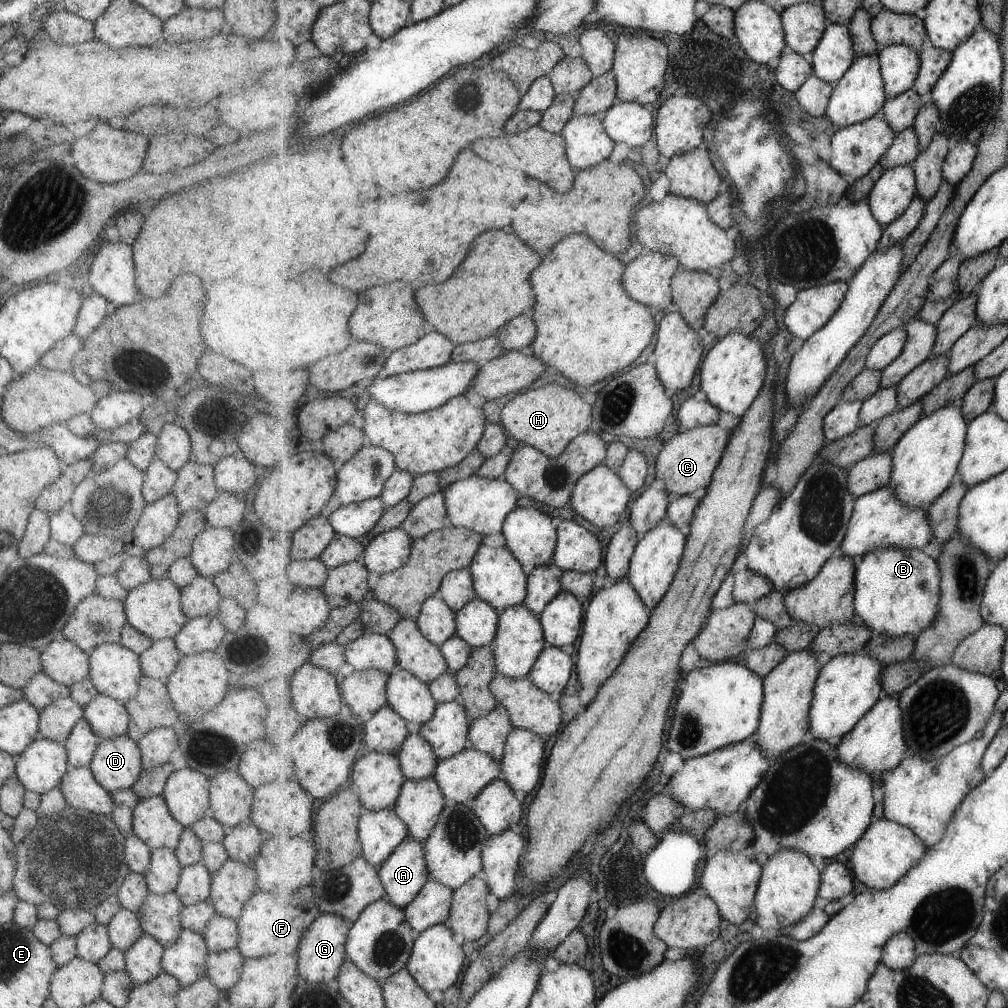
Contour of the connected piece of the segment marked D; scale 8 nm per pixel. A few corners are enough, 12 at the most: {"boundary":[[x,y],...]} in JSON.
{"boundary":[[127,735],[102,740],[87,767],[108,793],[141,772]]}

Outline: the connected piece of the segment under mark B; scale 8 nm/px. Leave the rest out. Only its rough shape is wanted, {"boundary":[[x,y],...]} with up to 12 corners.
{"boundary":[[879,547],[856,570],[855,610],[875,633],[917,640],[938,619],[942,569]]}

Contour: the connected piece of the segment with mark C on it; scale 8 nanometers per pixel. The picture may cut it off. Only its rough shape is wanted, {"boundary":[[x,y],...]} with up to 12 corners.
{"boundary":[[695,427],[656,460],[655,484],[672,498],[704,493],[732,430]]}

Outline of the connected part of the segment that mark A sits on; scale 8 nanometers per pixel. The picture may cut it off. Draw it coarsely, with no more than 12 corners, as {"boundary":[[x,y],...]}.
{"boundary":[[407,837],[380,866],[405,908],[431,879],[424,842]]}

